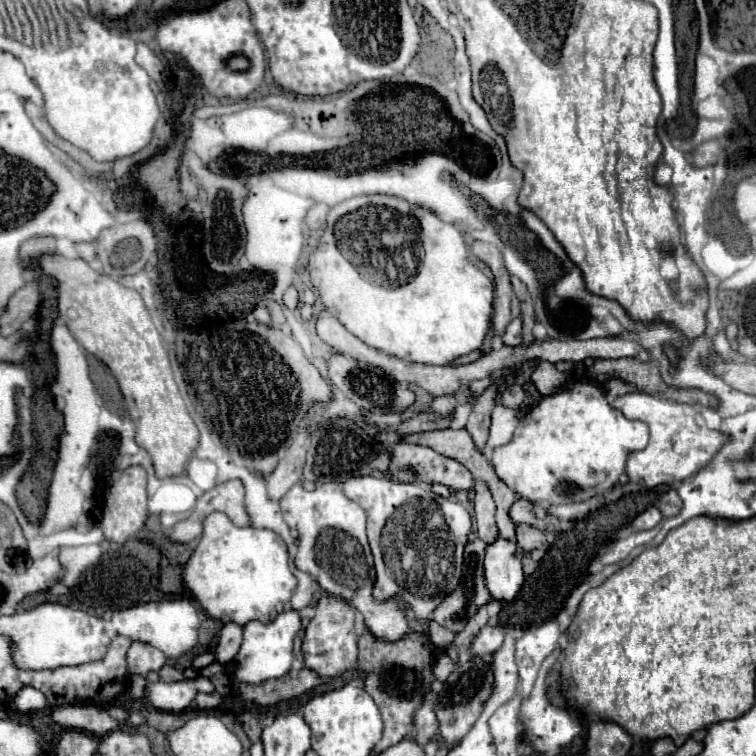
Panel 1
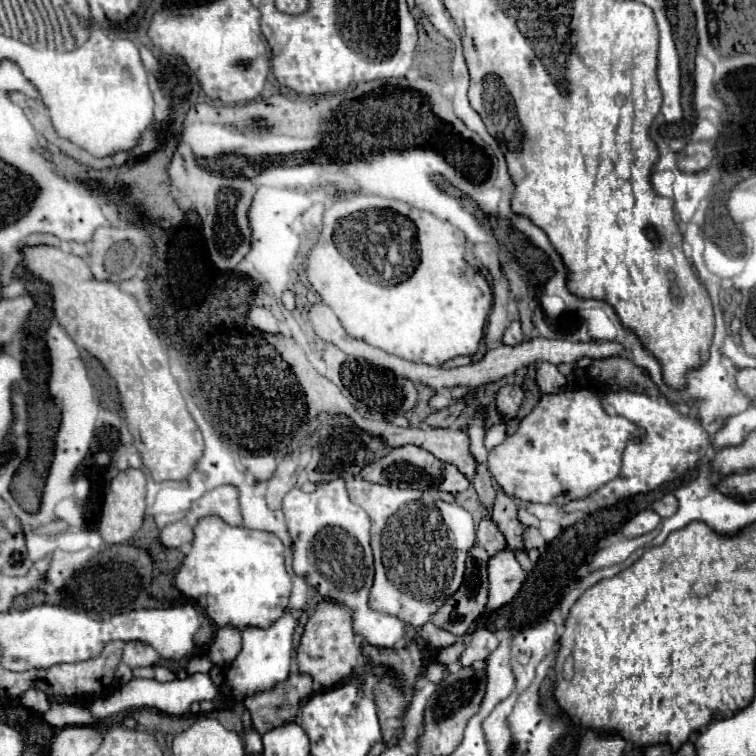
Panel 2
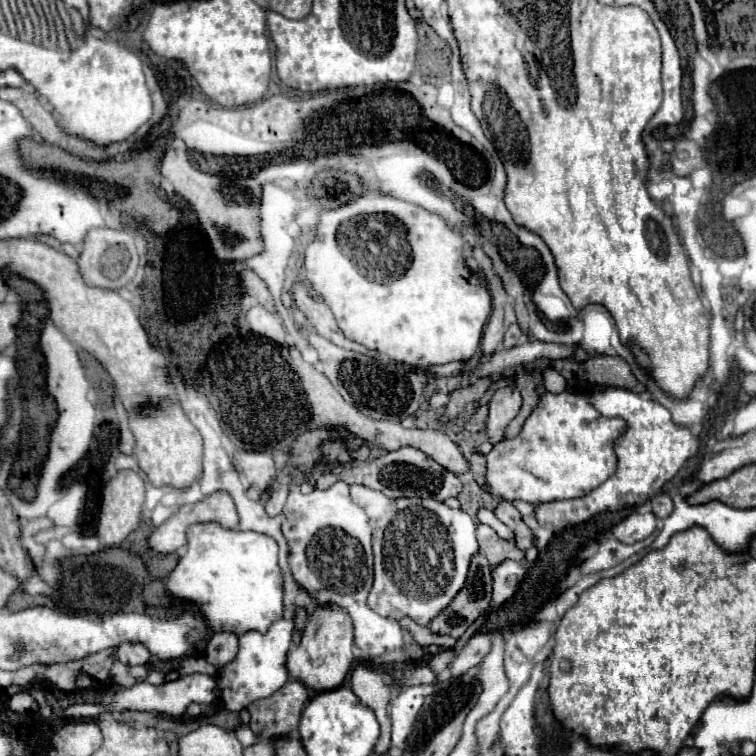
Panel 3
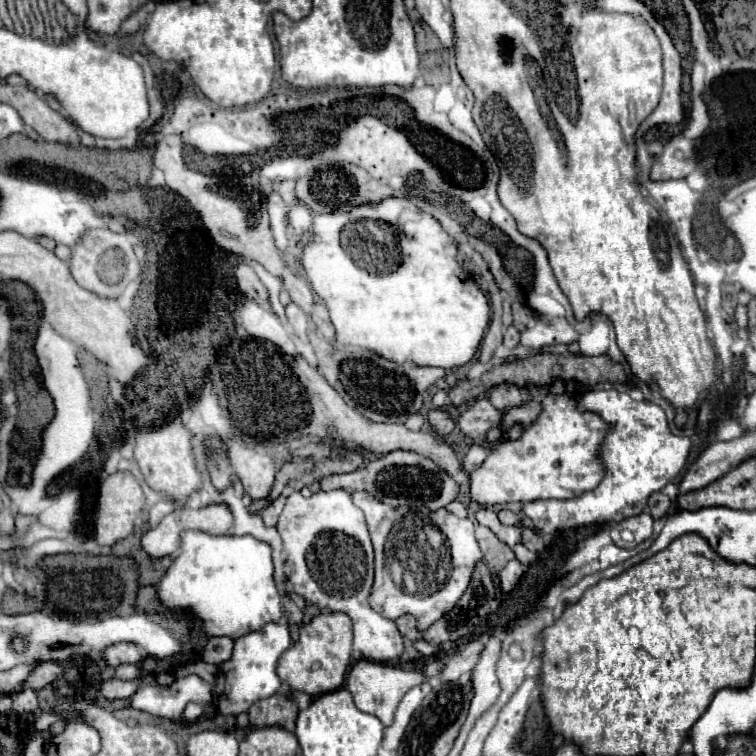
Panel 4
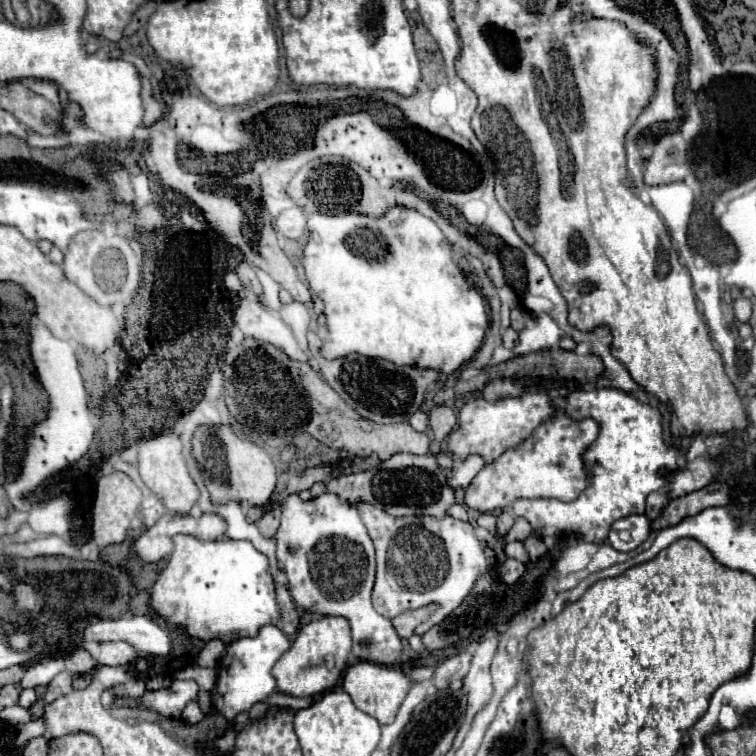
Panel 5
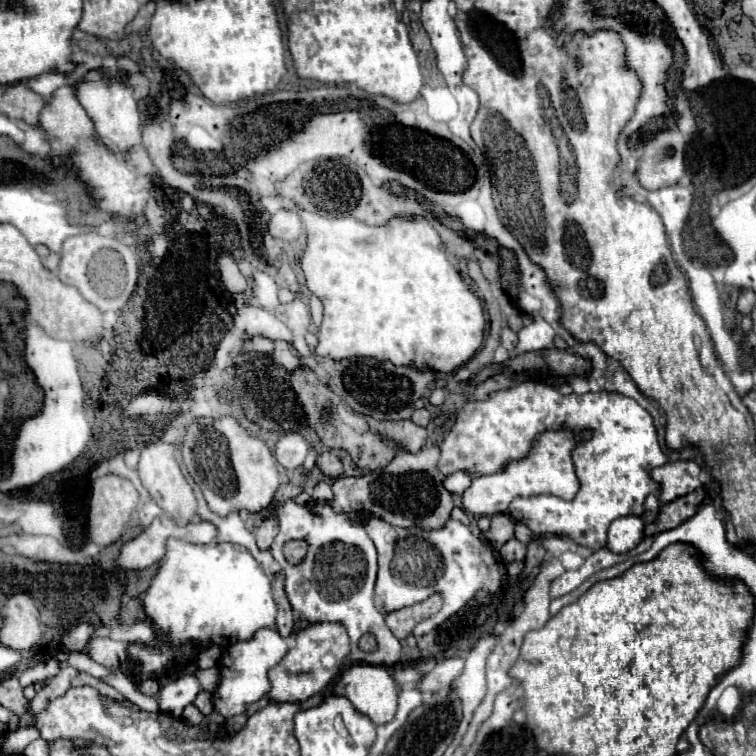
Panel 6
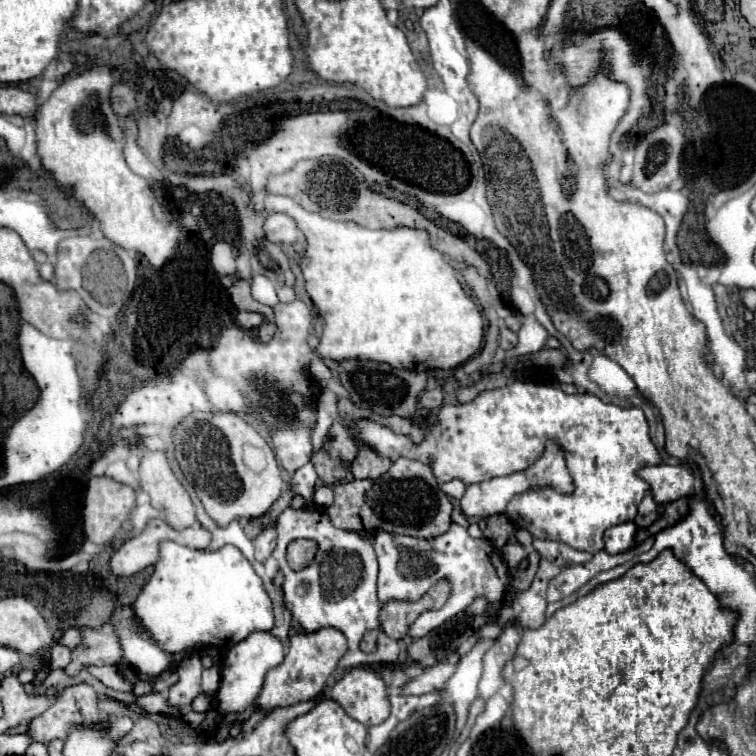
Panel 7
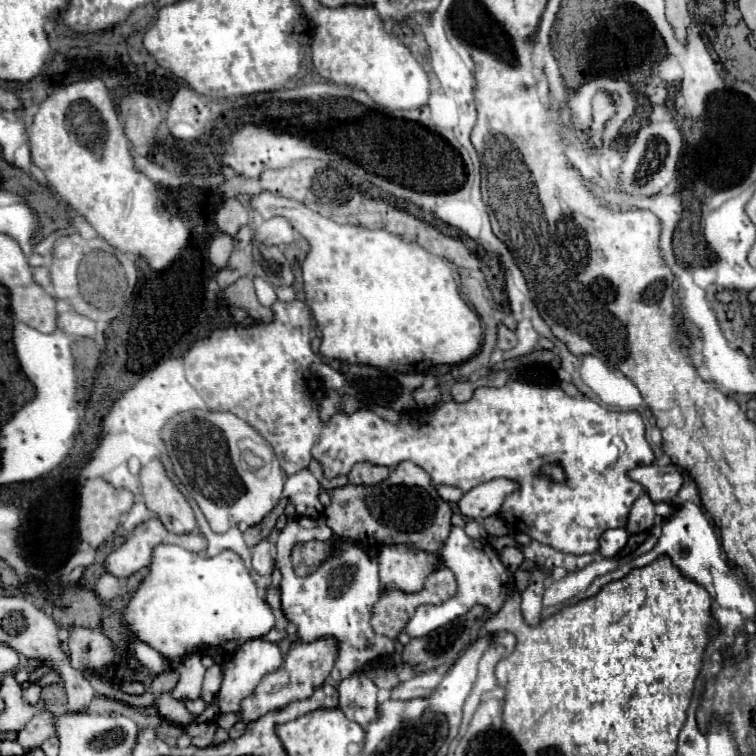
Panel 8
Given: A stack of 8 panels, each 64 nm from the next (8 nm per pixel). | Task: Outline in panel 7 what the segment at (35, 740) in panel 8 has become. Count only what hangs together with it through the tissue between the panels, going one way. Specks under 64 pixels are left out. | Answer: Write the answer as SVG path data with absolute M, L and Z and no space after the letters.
M76 684L58 694L54 704L30 722L28 734L48 744L68 734L72 726L108 726L108 716L98 710L98 694L88 684Z

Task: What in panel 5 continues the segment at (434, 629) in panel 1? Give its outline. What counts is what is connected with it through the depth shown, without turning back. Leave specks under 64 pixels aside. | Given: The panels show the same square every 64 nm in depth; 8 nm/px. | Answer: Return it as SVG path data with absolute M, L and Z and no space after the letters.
M424 606L424 608L418 608L418 610L408 610L408 612L402 612L400 616L392 618L392 624L398 632L400 638L410 638L414 634L414 628L424 622L430 614L434 612L434 606Z

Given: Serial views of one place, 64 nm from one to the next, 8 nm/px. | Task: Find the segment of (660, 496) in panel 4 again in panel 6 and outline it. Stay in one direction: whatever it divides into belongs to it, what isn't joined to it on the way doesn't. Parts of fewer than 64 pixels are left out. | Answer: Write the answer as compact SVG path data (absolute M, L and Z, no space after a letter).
M650 494L650 496L646 498L646 502L644 502L644 512L646 512L646 516L652 516L652 518L656 520L656 516L658 516L658 512L660 512L660 500L658 500L656 494Z

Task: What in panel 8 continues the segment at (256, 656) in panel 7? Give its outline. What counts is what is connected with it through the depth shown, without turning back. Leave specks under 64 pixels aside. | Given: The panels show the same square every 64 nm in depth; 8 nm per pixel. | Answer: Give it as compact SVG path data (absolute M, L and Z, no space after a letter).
M256 638L256 640L248 640L242 646L238 646L236 654L232 656L232 660L226 662L226 666L224 666L224 680L222 680L220 692L216 696L220 712L222 714L238 712L240 710L240 702L244 698L248 698L254 692L254 688L260 684L260 680L266 674L274 672L280 664L282 664L282 652L280 652L278 644L274 644L274 642L268 642L264 638Z

